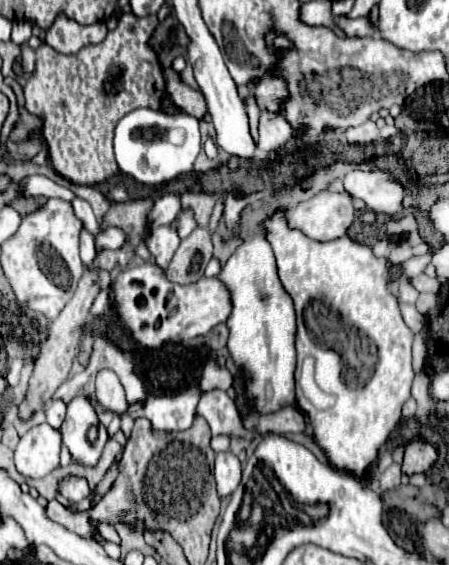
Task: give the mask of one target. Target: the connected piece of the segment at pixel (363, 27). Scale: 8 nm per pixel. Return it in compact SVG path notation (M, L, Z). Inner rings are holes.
M338 16L336 26L344 30L346 36L372 36L374 28L370 26L368 18L348 18L348 16Z

